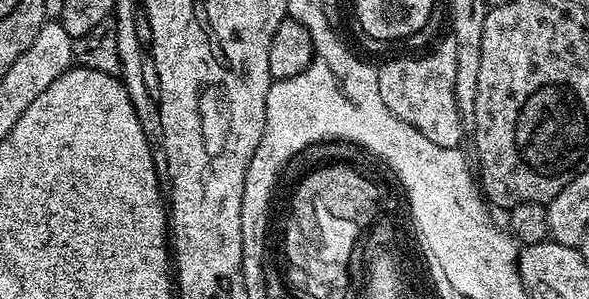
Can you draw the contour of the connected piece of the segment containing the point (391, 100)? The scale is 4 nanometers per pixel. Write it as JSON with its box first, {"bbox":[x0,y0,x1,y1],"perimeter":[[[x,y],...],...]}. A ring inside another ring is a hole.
{"bbox":[378,38,465,148],"perimeter":[[[446,38],[432,54],[424,58],[391,58],[378,67],[381,100],[405,124],[417,128],[421,136],[441,144],[441,148],[456,148],[463,138],[465,127],[453,96],[453,80],[457,80],[457,48],[455,39]]]}

